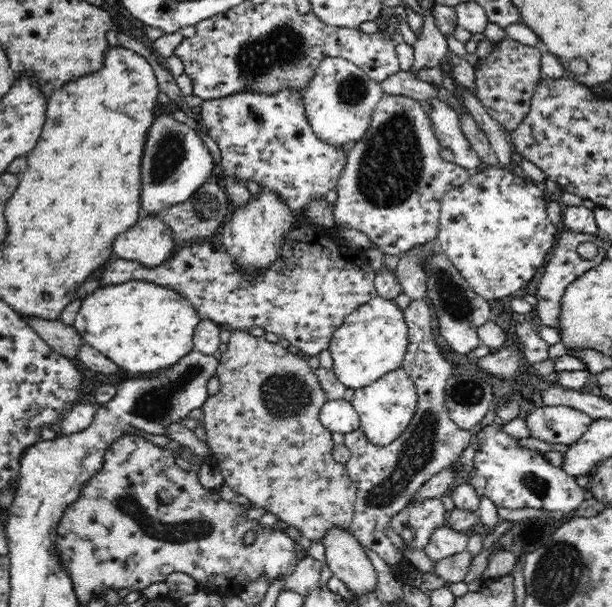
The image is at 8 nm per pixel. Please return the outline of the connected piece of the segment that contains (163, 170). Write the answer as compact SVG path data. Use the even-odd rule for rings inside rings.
M157 113L148 131L141 158L141 215L159 215L160 212L169 206L183 203L211 177L213 169L215 169L213 156L211 156L207 146L205 146L203 139L194 130L192 123L181 123L175 120L172 114Z

